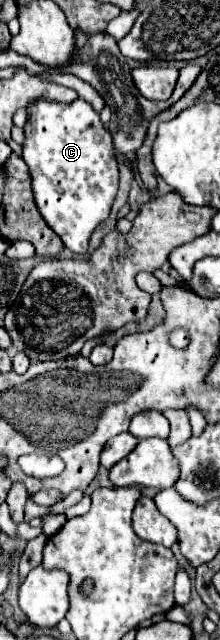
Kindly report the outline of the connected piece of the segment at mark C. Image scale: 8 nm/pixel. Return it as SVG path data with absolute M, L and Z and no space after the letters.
M76 98L70 104L54 102L54 100L36 100L28 104L28 120L24 126L24 142L22 142L22 160L26 162L32 178L34 202L48 226L56 230L66 248L74 254L84 256L88 252L88 242L92 232L100 222L110 216L110 208L114 196L118 192L118 162L114 154L114 142L110 130L102 124L98 112L84 100Z

